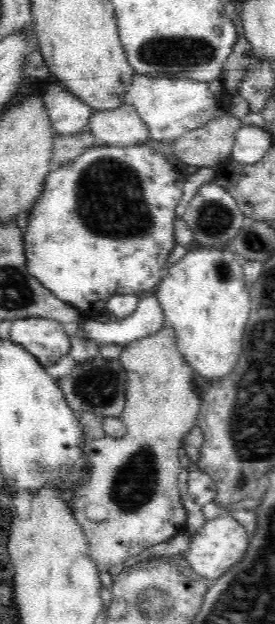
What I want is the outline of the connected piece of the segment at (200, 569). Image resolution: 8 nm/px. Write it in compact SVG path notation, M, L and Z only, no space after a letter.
M221 513L214 519L206 520L204 526L191 537L189 548L182 553L186 564L192 568L200 578L214 580L221 577L232 565L235 565L246 552L249 543L249 536L232 516Z

